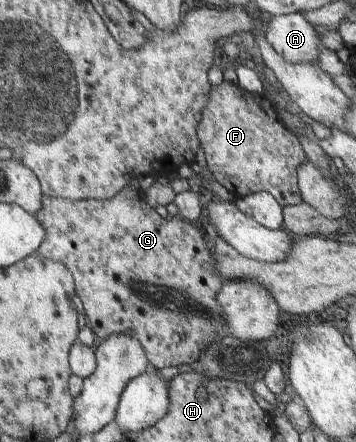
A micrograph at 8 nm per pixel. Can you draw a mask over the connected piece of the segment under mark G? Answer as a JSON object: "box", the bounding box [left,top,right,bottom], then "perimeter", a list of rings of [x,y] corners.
{"box":[37,185,231,368],"perimeter":[[[127,185],[122,192],[119,192],[111,199],[95,199],[89,198],[85,200],[69,200],[61,196],[44,194],[42,199],[41,211],[37,214],[39,221],[47,227],[47,241],[43,241],[39,251],[43,257],[53,261],[61,261],[71,269],[74,274],[76,283],[76,293],[83,303],[85,309],[85,317],[87,325],[97,335],[99,341],[105,341],[110,334],[113,333],[135,333],[139,337],[139,341],[143,341],[143,347],[150,357],[150,365],[155,368],[171,367],[178,365],[187,365],[199,359],[201,352],[205,355],[209,343],[213,341],[221,341],[225,335],[230,335],[231,329],[227,327],[226,314],[223,313],[223,305],[219,305],[219,292],[222,291],[223,285],[226,284],[226,278],[219,273],[215,261],[214,247],[207,247],[203,231],[193,222],[187,221],[186,218],[176,215],[174,217],[161,217],[155,209],[149,207],[147,203],[141,201],[141,195],[137,191],[129,191],[132,189]]]}

